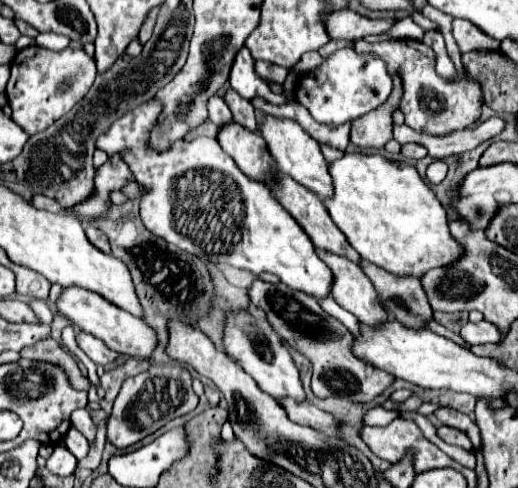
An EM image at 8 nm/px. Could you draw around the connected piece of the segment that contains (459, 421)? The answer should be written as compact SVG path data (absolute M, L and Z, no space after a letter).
M439 409L435 415L439 417L439 421L441 421L441 423L445 423L445 425L449 425L449 427L455 427L455 429L465 431L465 433L469 435L469 439L473 441L473 445L475 445L475 447L479 447L479 445L481 445L479 429L477 429L477 425L475 425L475 423L473 423L465 413L459 413L459 411L455 411L455 409Z

